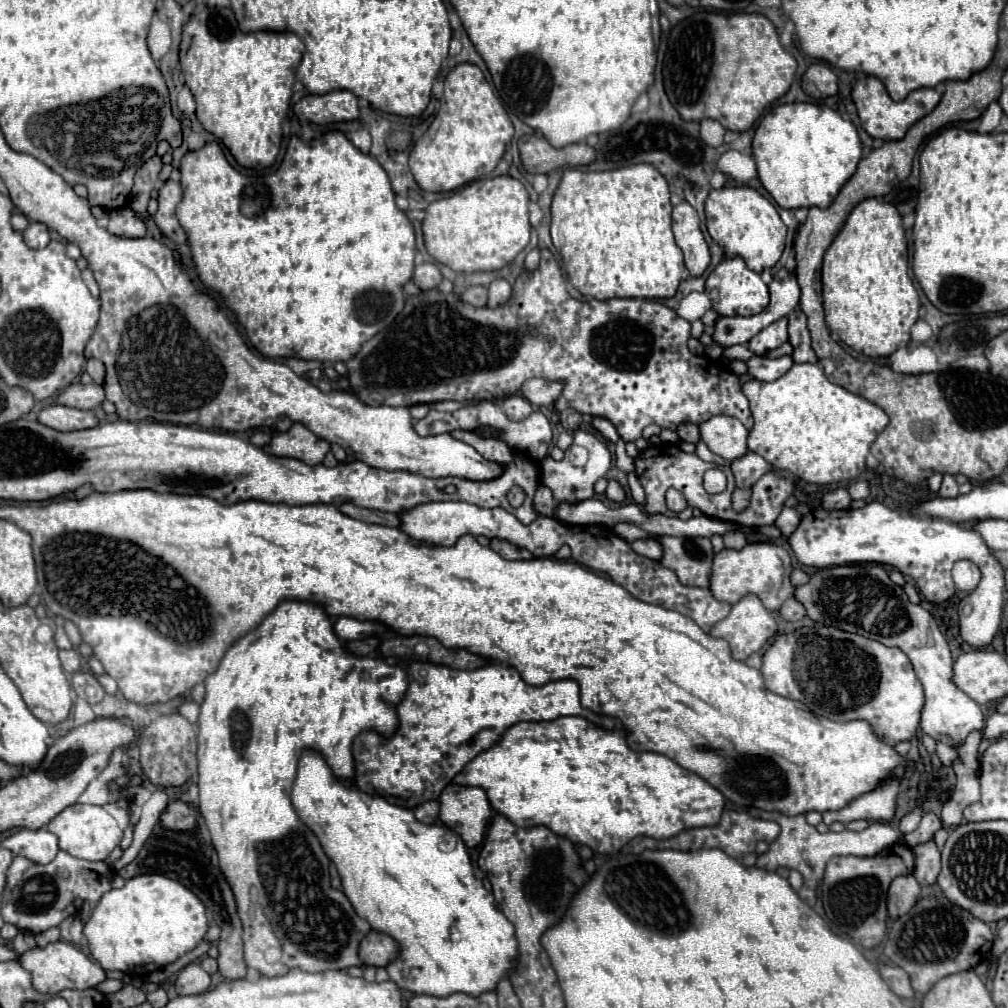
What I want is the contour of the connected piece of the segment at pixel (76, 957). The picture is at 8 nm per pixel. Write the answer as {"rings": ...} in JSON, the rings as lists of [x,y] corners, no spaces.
{"rings":[[[69,941],[49,943],[45,949],[37,949],[37,947],[29,949],[19,957],[19,963],[33,975],[35,989],[39,989],[41,993],[49,993],[49,995],[57,995],[63,989],[97,987],[99,983],[103,983],[107,979],[105,969],[97,961],[91,961],[81,949],[77,949]]]}

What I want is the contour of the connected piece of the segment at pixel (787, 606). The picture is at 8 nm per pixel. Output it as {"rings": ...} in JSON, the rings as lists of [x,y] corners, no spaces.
{"rings":[[[795,597],[787,599],[787,601],[783,603],[783,609],[779,609],[779,613],[781,613],[781,617],[787,619],[787,621],[801,621],[801,619],[807,617],[807,611],[805,611],[803,603],[799,603]]]}

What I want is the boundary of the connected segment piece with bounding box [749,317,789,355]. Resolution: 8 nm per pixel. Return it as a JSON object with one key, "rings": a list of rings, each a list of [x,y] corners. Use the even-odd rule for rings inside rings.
{"rings":[[[781,317],[779,321],[771,323],[771,325],[765,327],[763,331],[759,331],[759,333],[749,341],[749,349],[751,349],[755,355],[765,355],[767,351],[773,351],[773,349],[781,347],[787,339],[789,339],[789,335],[787,335],[787,317]]]}

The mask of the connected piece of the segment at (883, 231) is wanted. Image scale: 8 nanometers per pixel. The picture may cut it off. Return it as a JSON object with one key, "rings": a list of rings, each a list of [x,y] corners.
{"rings":[[[863,199],[849,213],[823,259],[823,309],[831,333],[857,353],[867,357],[889,357],[909,343],[909,329],[919,319],[919,307],[919,295],[909,277],[907,241],[899,211],[881,199]]]}

